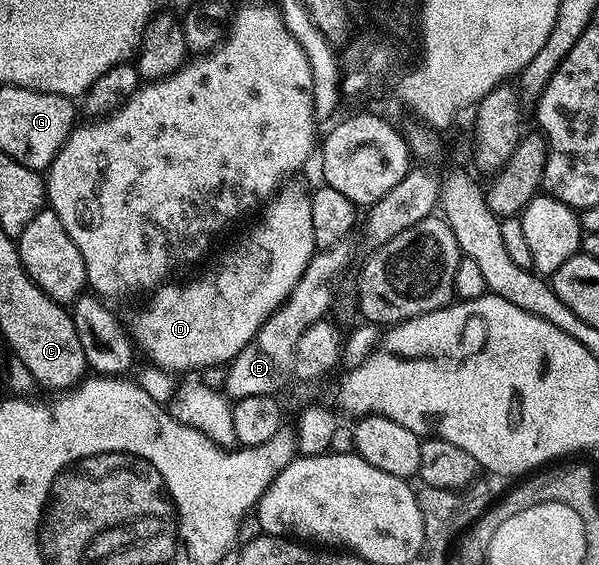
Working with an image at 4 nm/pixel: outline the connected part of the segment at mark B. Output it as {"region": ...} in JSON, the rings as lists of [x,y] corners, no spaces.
{"region":[[[331,247],[328,249],[323,249],[314,254],[312,260],[309,261],[307,267],[304,269],[303,275],[300,276],[295,287],[292,289],[292,293],[289,296],[288,300],[286,300],[284,304],[280,306],[280,308],[278,308],[275,312],[273,312],[271,316],[269,316],[264,321],[264,325],[263,327],[260,328],[260,331],[257,332],[255,336],[252,337],[248,345],[244,347],[243,351],[241,351],[239,355],[233,358],[232,361],[228,364],[228,367],[224,370],[224,372],[226,371],[226,373],[225,373],[225,387],[223,387],[223,393],[226,398],[236,399],[239,397],[246,397],[247,395],[273,395],[278,392],[276,389],[281,389],[284,387],[285,376],[287,375],[290,376],[290,373],[292,370],[293,353],[297,347],[299,335],[301,335],[303,331],[307,329],[309,325],[312,325],[314,322],[318,320],[322,320],[326,316],[325,311],[328,309],[328,307],[330,309],[332,301],[333,301],[333,298],[331,299],[331,285],[337,273],[342,269],[344,261],[345,261],[345,253],[343,250],[341,250],[341,247]]]}

